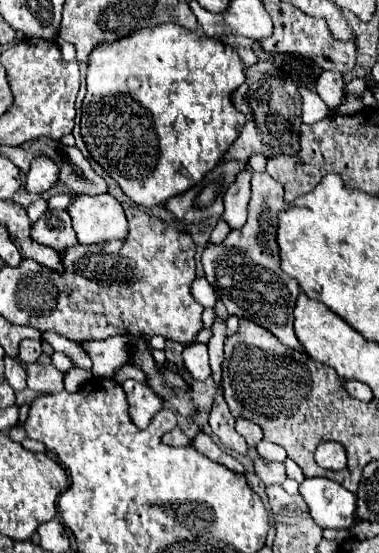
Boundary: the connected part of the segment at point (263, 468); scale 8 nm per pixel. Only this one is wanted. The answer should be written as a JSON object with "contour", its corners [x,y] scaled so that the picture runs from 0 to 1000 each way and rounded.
{"contour":[[[673,828],[668,843],[673,843],[673,857],[694,868],[699,879],[747,875],[752,864],[757,864],[752,861],[752,843],[741,835],[699,835],[689,828]]]}

